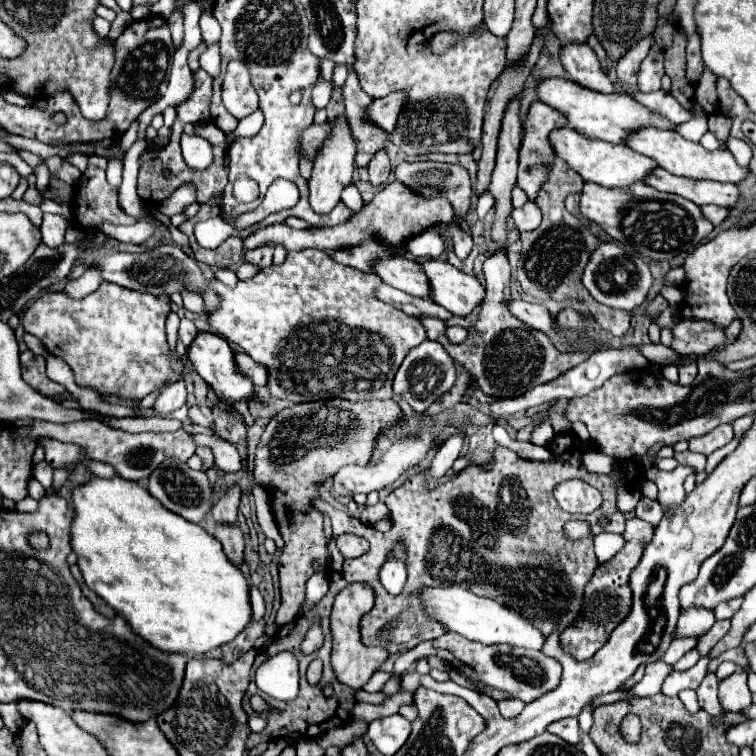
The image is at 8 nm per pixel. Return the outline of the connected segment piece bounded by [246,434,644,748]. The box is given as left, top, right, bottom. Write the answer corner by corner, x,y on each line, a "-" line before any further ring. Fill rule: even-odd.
556,434
554,440
552,440
552,460
544,460
544,462
538,462
538,460
522,460
516,452
512,452
510,448
504,448
504,446
498,446
492,454
492,460
490,460
490,470
484,470
482,466
468,466
466,470
462,470
456,478
436,486
436,488
430,488
428,480
426,480
426,472
424,470
418,470
414,476
410,476
402,486
398,486
396,490
392,490
386,498
388,498
388,510
390,510
390,520
392,520
392,528
386,532
386,534
380,534
376,532
374,528
364,528
362,522
354,516
348,516
346,512
342,510
336,510
332,508
328,502
324,502
322,498
316,498
314,502
314,508
318,508
324,516
330,518
332,522
332,538
330,538
330,590
328,594
322,598
322,602
318,602
308,614
304,616
296,616
290,624
278,628
276,636
272,638
270,646
258,654
256,662
262,662
278,652
292,652
298,662
300,662
300,694
296,700
292,702
278,702
270,696
264,696
262,690
258,690
258,686
252,684
248,686
246,694
252,696
252,694
260,694
272,708
278,710
268,714
266,720
266,728
260,732
260,734
250,734
248,736
248,742
246,742
246,748
254,748
256,744
260,742
270,742
270,740
278,740
278,738
284,738
286,734
300,734
300,736
306,736
306,738
316,738
320,736
326,728
318,728
320,724
326,724
328,720
338,720
338,718
346,718
348,712
352,710
354,706
354,696
352,696
352,688
350,686
344,686
342,682
334,682
336,676
334,676
334,670
332,670
332,664
330,664
330,650
332,650
332,636
330,636
330,628
328,628
328,616
330,616
330,608
332,608
332,602
334,602
334,596
346,588
348,584
352,582
364,582
368,586
374,588
374,594
376,594
376,604
374,608
364,614
362,622
360,622
360,632
362,632
362,642
366,646
380,646
380,648
386,648
388,654
398,654
402,650
412,650
416,644
424,642
424,640
432,640
432,638
438,638
442,636
446,630
438,624
438,622
428,622
422,614
422,606
420,606
420,600
418,600
418,590
420,586
446,586
446,584
460,584
464,582
464,588
472,588
474,594
482,594
482,596
488,596
496,602
504,602
506,606
512,606
516,610
520,610
520,614
524,614
524,618
528,618
528,622
532,622
532,626
536,626
546,638
552,634
552,632
562,632
566,630
568,626
572,626
574,618
580,616
580,608
584,606
584,588
586,584
592,580
592,574
594,574
595,568
598,567
598,558
594,554
594,541
593,537
602,530
602,526
598,522
598,518
602,514
606,514
610,518
610,522
626,522
624,514
618,510
616,506
616,496
618,496
618,486
626,486
626,488
636,488
640,484
640,478
644,474
644,470
638,468
638,464
634,460
614,460
612,464
612,474
596,474
596,472
590,472
584,464
582,464
582,454
584,452
574,452
574,446
570,448
570,444
566,446
566,452
560,452
560,436
562,438
570,438
570,440
580,440
576,434
-
570,478
578,478
578,480
584,480
588,482
590,486
598,488
602,492
602,506
592,512
592,514
586,514
586,516
578,516
582,520
588,520
590,526
592,526
592,536
584,537
582,540
576,540
576,542
570,542
564,532
562,532
562,526
564,522
568,520
568,514
560,510
560,506
556,504
554,496
552,496
552,488
562,482
562,480
570,480
-
344,532
352,532
352,534
358,534
362,538
366,538
370,542
370,550
360,556
360,558
344,558
340,554
340,550
336,548
336,536
338,534
344,534
-
402,538
406,542
406,548
408,548
408,582
402,590
402,596
390,596
386,592
386,588
380,584
378,580
378,568
382,566
382,562
386,560
386,554
390,550
390,546
-
314,622
320,622
322,626
322,632
324,632
324,644
320,650
316,650
314,654
310,656
304,656
300,652
300,642
302,638
306,636
306,632
310,630
310,626
-
314,658
320,658
324,662
324,672
322,672
322,680
316,684
316,686
310,686
306,682
306,668
308,664
314,660
-
326,684
334,684
334,694
332,696
324,696
322,694
322,688

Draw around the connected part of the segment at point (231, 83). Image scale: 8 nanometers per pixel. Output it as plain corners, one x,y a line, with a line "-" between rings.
232,60
228,64
222,86
222,100
228,112
234,114
238,120
258,110
258,94
250,84
248,68
238,60

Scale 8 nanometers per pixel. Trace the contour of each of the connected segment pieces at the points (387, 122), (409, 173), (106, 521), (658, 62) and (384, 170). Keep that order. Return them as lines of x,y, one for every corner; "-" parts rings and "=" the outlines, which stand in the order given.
396,92
396,94
388,94
384,98
378,98
368,108
368,118
372,118
372,122
378,124
380,128
392,132
392,130
396,130
400,110
404,110
404,94
=
400,162
394,176
414,194
422,194
422,198
446,198
458,220
464,218
470,208
470,176
462,166
440,162
=
92,476
86,484
74,488
72,506
74,506
74,520
72,520
72,526
70,526
70,546
78,554
78,566
80,566
80,572
84,576
84,580
86,580
86,586
92,592
96,592
108,606
112,606
118,616
124,616
128,626
132,628
132,632
138,634
140,638
144,638
150,646
156,646
158,650
164,650
164,652
200,656
200,654
206,654
206,652
230,642
250,622
252,608
250,608
250,600
248,600
246,576
242,574
240,568
236,568
226,558
226,554
222,552
222,544
214,536
210,536
202,526
190,524
188,520
180,518
178,514
172,514
170,510
164,510
164,506
160,506
160,502
156,502
156,498
152,498
152,494
148,494
146,486
140,486
140,482
128,482
122,476
114,476
114,478
=
654,44
644,58
638,72
638,88
640,92
660,90
660,80
664,76
664,52
=
380,150
368,164
368,172
370,172
370,184
372,186
380,186
386,182
388,174
390,174
390,160
386,150

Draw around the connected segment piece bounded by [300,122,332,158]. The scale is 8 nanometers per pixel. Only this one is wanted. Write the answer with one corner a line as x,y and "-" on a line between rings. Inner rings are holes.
326,122
326,124
322,124
322,126
316,126
316,124
308,126
308,128
304,130
304,134
302,134
300,152
308,154
308,158
314,158
318,146
322,144
322,140
324,140
326,134
330,132
330,128
332,128
332,122

